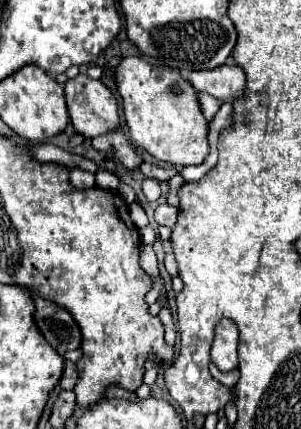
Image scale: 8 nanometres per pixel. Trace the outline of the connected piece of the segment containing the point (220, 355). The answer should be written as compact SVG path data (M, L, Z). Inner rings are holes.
M223 318L217 322L211 346L211 362L221 372L231 372L237 368L237 338L239 328L233 324L233 320Z

